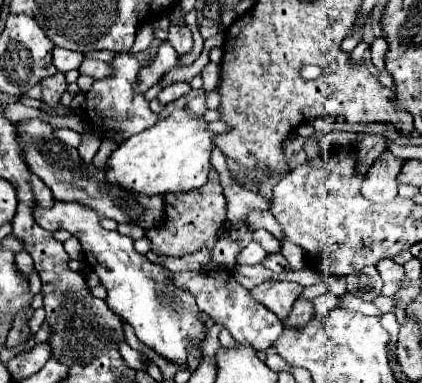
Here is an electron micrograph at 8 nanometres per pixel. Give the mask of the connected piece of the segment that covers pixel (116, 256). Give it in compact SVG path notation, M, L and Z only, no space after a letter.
M55 201L51 209L37 205L35 221L47 231L65 229L77 237L81 241L85 261L93 267L101 285L107 289L107 305L111 311L133 327L143 345L151 347L163 359L179 367L187 367L187 349L201 345L207 331L205 323L199 319L199 307L193 295L187 289L173 285L173 273L169 269L155 265L145 255L137 253L131 237L119 235L117 231L105 231L99 225L99 215L81 203Z

